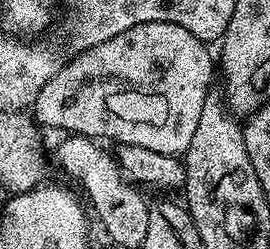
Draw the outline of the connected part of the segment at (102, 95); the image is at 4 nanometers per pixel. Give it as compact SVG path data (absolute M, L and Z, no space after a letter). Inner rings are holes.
M174 23L135 25L103 45L72 56L39 89L32 118L42 128L74 131L77 137L113 139L114 144L140 145L155 149L155 153L180 156L191 145L203 101L211 89L209 81L215 77L215 59L205 47L202 40Z

